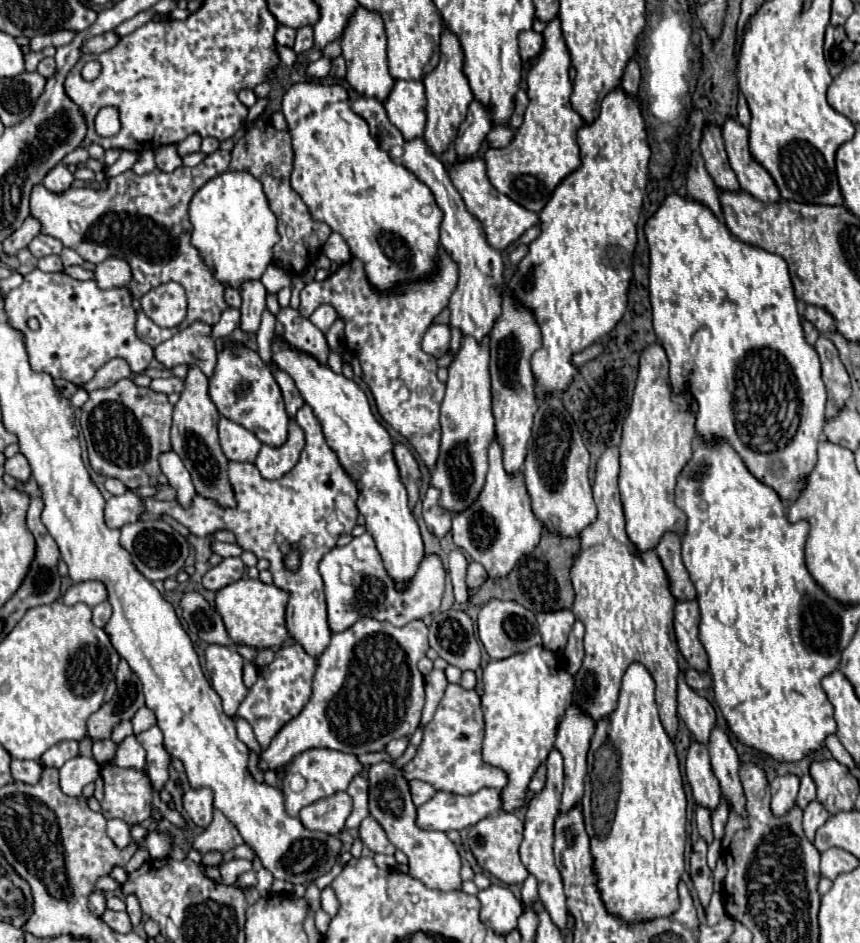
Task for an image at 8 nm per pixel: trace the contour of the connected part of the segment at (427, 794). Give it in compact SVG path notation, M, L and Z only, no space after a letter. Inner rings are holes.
M419 780L411 782L411 796L413 796L413 802L417 806L425 804L427 800L431 800L431 796L435 796L435 792L437 790L431 784L427 784L427 782L419 782Z

